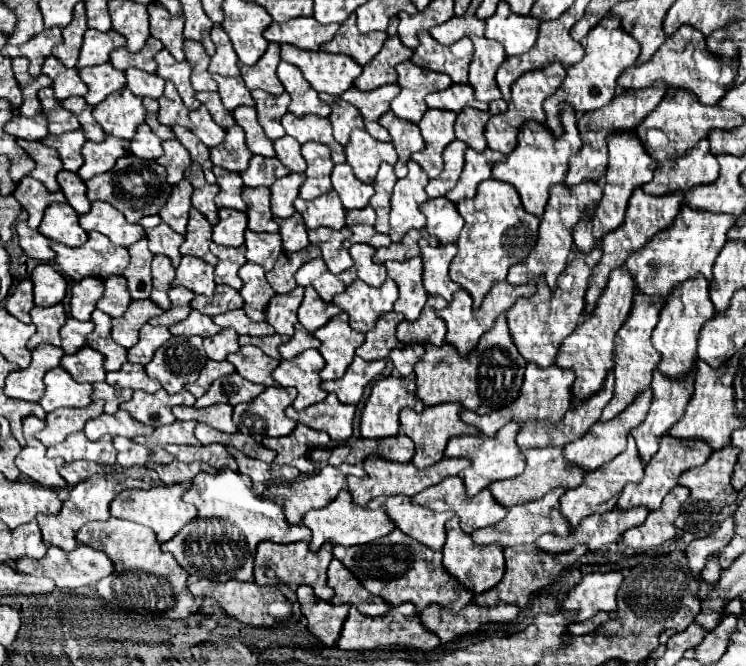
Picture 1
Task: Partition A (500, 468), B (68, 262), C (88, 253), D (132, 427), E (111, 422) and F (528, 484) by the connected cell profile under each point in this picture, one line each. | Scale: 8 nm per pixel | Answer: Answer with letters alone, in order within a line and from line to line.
A
B C
D E
F

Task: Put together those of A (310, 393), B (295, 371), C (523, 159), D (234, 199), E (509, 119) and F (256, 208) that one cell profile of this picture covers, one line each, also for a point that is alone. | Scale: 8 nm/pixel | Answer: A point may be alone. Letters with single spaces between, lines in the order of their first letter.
A B
C
D
E
F

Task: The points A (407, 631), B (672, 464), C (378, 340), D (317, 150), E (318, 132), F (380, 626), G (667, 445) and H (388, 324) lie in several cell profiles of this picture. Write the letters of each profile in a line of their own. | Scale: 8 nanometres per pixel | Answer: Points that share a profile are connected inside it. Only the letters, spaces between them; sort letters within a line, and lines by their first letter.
A F
B G
C H
D
E

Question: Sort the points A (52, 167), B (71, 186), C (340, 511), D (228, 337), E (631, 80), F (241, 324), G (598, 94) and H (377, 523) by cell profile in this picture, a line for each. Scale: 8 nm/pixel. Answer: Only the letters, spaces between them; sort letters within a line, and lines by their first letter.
A
B
C H
D
E
F
G

